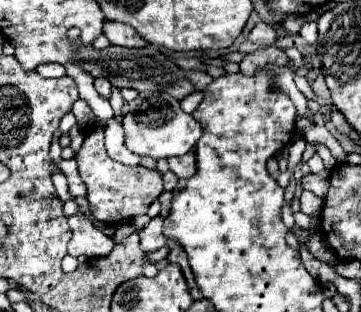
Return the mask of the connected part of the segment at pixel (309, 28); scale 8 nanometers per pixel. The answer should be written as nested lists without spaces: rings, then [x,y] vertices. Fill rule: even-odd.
[[[306,22],[300,30],[300,36],[308,42],[308,44],[314,44],[316,42],[316,36],[318,36],[318,26],[316,22]]]

